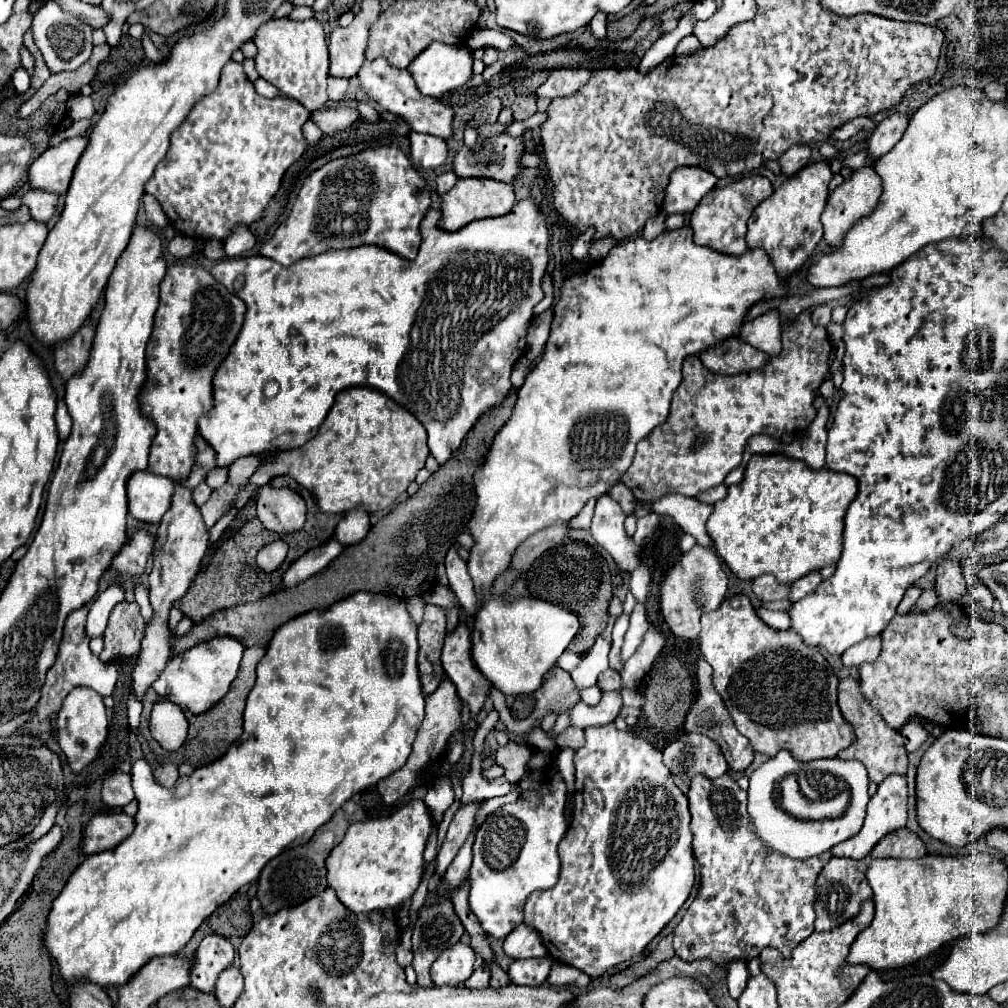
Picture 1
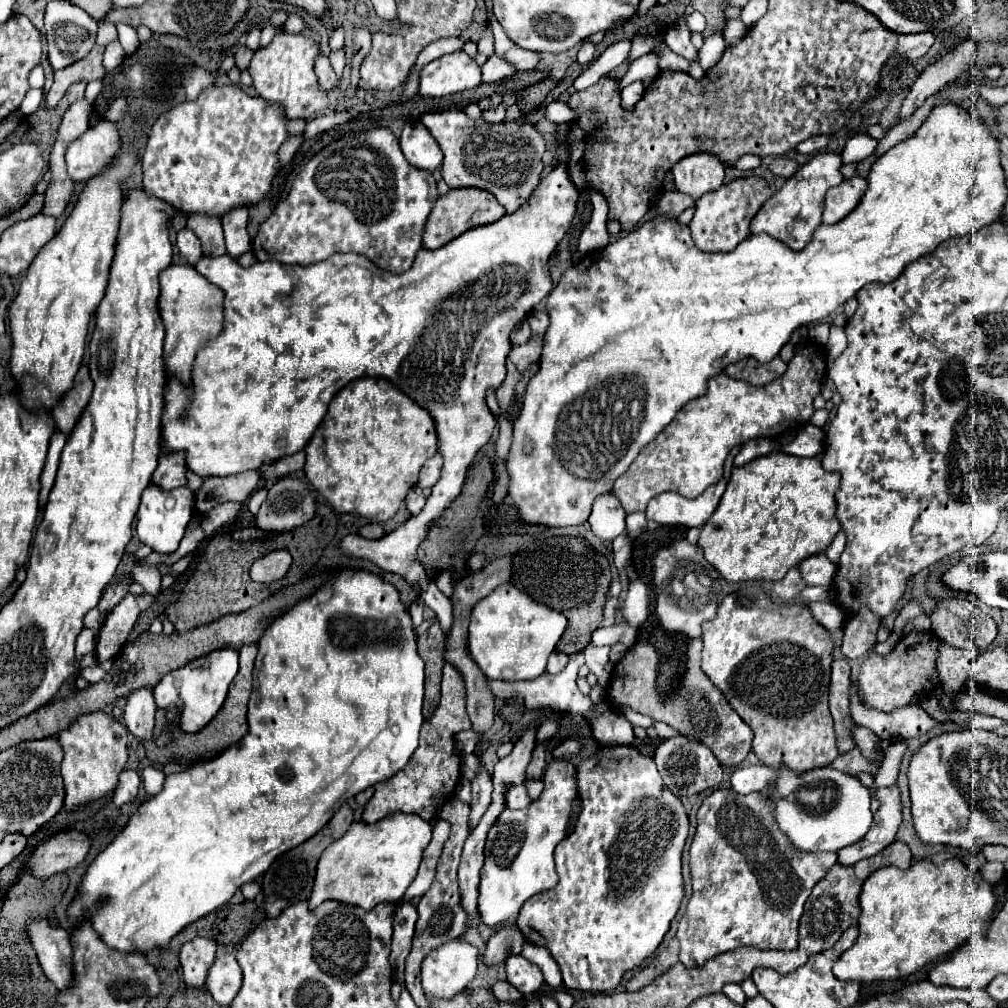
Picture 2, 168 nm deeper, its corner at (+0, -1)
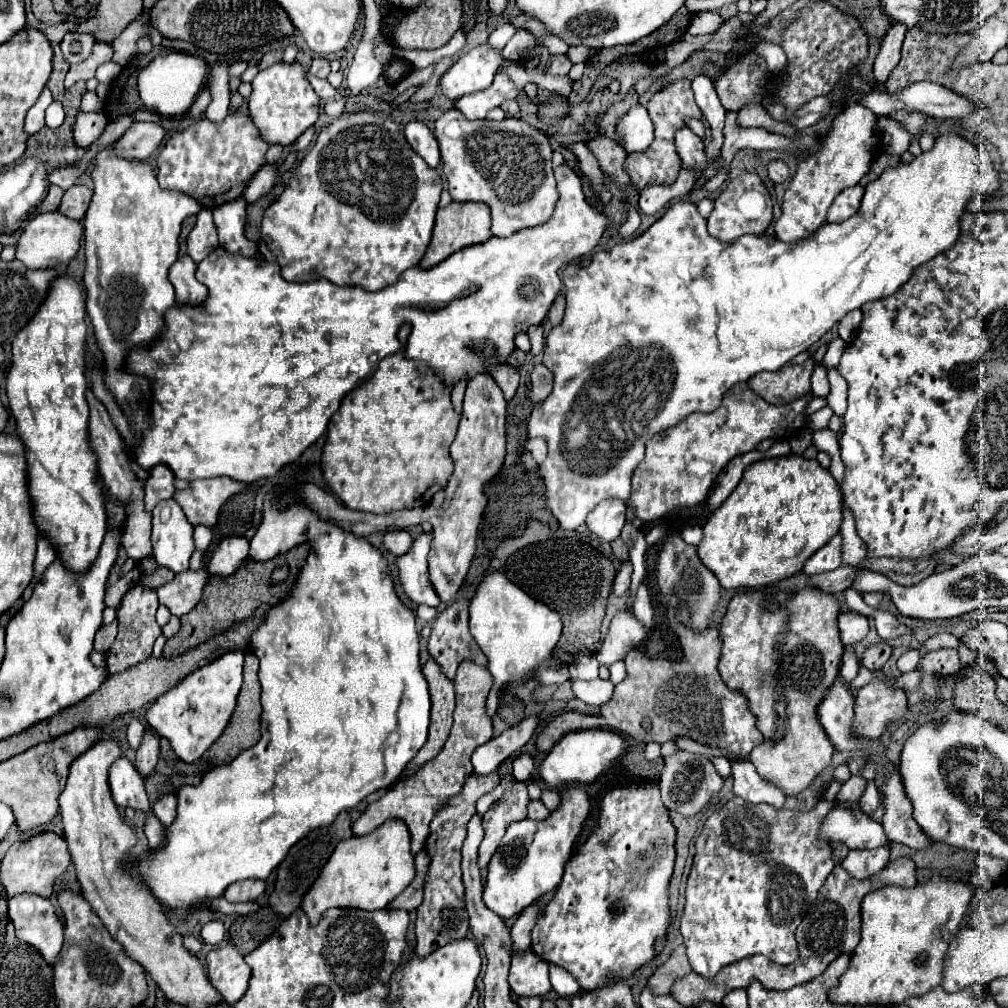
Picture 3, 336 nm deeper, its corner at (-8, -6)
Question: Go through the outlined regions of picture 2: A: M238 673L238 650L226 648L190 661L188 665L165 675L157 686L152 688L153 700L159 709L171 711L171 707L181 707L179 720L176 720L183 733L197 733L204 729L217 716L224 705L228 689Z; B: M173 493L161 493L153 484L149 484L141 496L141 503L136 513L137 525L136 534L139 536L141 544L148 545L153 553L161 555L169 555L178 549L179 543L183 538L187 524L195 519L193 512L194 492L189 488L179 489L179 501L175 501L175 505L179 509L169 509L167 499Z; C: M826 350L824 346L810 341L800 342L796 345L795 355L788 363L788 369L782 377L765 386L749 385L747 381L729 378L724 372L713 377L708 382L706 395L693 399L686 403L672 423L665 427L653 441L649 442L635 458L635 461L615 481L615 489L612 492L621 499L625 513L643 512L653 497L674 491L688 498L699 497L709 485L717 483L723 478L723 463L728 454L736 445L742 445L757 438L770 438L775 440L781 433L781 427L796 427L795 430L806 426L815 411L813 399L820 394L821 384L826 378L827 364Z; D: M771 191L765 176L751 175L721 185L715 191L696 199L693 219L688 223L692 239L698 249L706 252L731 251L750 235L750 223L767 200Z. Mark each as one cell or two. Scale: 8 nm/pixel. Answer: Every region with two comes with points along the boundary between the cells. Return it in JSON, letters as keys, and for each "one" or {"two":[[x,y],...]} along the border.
{"A":"one","B":"one","C":"one","D":"one"}

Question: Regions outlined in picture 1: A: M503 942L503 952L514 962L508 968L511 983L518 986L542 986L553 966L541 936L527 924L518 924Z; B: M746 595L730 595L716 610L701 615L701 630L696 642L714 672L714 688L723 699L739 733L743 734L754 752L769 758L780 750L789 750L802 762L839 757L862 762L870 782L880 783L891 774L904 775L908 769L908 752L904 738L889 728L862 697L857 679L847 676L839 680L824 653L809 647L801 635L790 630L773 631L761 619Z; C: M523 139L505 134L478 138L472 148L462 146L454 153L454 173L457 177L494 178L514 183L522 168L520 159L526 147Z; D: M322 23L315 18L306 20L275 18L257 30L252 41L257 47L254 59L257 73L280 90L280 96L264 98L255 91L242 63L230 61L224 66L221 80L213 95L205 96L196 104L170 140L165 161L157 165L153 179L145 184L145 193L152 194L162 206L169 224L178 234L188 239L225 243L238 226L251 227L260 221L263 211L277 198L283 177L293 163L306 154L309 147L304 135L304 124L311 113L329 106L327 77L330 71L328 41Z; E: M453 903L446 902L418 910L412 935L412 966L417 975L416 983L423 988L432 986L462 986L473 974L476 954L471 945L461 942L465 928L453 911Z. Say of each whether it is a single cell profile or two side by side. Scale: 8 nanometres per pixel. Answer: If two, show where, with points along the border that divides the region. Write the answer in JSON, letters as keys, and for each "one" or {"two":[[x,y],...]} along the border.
{"A":{"two":[[548,955],[531,957],[514,960]]},"B":{"two":[[839,680],[837,682],[837,705],[842,717],[852,727],[855,738],[837,756]]},"C":"one","D":{"two":[[280,95],[287,95],[295,99],[310,113]]},"E":{"two":[[460,941],[449,944],[432,962],[429,973],[434,984]]}}

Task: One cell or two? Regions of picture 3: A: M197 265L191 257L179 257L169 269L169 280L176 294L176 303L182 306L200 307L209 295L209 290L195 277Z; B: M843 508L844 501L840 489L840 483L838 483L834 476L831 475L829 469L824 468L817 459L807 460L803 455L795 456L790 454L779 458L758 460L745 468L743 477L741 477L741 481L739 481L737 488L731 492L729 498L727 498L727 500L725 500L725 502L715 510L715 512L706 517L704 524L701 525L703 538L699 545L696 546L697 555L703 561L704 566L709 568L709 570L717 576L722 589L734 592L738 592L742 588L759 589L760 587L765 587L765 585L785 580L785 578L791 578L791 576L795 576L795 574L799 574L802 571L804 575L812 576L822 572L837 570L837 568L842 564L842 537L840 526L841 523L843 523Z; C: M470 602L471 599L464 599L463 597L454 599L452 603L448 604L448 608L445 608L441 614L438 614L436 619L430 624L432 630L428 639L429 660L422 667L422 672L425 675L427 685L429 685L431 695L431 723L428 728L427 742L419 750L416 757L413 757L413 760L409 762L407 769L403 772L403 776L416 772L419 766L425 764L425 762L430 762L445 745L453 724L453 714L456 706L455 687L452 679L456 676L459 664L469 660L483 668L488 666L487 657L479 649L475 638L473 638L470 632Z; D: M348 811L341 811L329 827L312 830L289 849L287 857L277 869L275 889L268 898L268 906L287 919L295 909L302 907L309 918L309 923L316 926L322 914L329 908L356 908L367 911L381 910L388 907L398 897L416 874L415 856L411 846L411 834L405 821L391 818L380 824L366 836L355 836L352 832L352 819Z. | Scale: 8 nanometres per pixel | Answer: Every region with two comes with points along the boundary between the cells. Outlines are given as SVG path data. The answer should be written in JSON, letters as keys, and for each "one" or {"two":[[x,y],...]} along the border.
{"A":"one","B":{"two":[[839,533],[837,532],[817,549],[806,560],[802,570]]},"C":{"two":[[429,655],[443,670],[443,673],[451,679]]},"D":{"two":[[354,835],[343,839],[334,848],[302,897],[302,906]]}}

